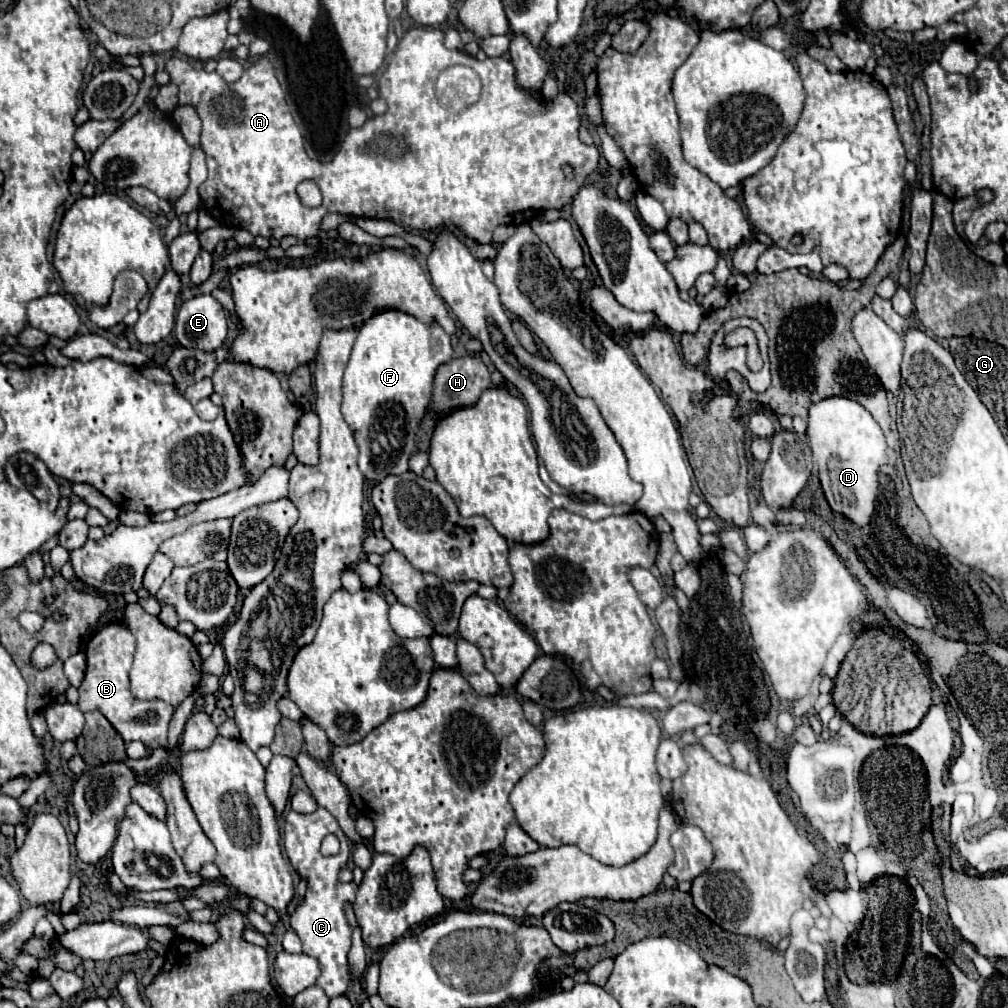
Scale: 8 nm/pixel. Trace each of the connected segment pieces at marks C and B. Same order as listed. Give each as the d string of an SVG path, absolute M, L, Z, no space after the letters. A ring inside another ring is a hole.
M318 808L312 814L298 814L294 810L288 812L286 824L284 824L284 850L292 864L292 868L300 874L302 880L306 880L306 896L300 902L300 906L290 914L290 926L302 940L302 952L316 958L320 962L320 978L316 980L316 986L320 986L328 998L340 996L348 990L354 976L350 972L348 964L348 952L352 946L352 926L344 914L346 904L354 902L354 896L358 892L356 884L344 884L340 882L338 874L342 866L350 858L350 842L340 830L336 818L326 810ZM326 834L336 834L340 840L340 852L334 856L322 856L320 854L320 842Z
M110 624L104 626L86 648L88 668L82 684L78 686L80 700L78 708L82 712L98 710L102 712L110 724L120 732L125 744L134 740L140 740L146 744L146 748L168 748L168 722L174 714L174 706L164 704L162 700L136 700L130 694L128 688L128 672L130 672L130 660L134 656L136 640L128 628L122 624Z

